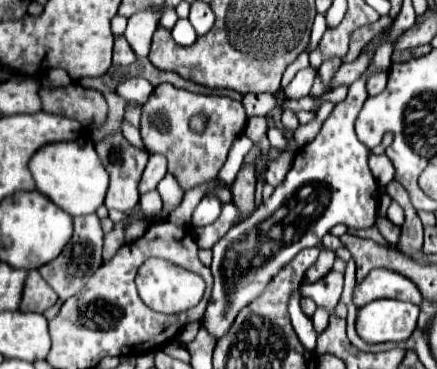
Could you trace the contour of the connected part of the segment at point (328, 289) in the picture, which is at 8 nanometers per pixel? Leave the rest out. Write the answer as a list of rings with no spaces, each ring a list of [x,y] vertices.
[[[331,270],[329,274],[325,274],[321,280],[313,284],[301,286],[303,296],[309,296],[311,300],[315,300],[317,306],[325,306],[329,312],[333,312],[333,308],[337,306],[341,298],[341,290],[343,290],[343,274],[337,270]]]

